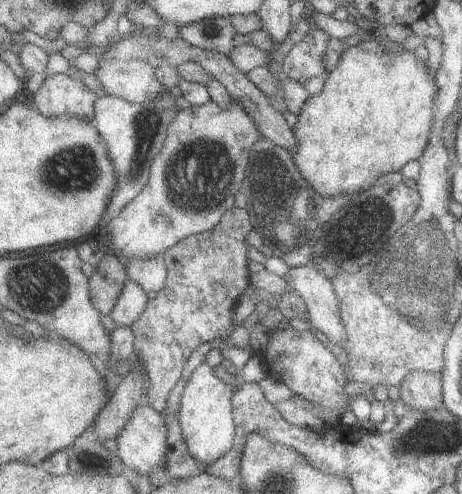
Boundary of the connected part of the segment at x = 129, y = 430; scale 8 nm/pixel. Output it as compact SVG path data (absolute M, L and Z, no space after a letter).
M145 402L137 405L127 418L123 428L114 438L116 444L115 454L124 464L124 470L128 469L137 472L137 474L146 474L151 468L159 468L164 471L164 438L166 437L166 426L164 425L163 414L153 410Z

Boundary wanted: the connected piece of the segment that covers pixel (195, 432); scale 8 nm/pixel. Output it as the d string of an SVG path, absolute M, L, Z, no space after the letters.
M205 362L197 366L186 379L176 417L187 454L200 465L208 465L221 458L239 440L235 434L232 406L230 405L234 388L233 385L225 386L213 375L212 369Z

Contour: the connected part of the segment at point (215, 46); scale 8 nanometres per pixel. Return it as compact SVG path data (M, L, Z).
M211 17L178 27L178 36L191 46L226 55L235 34L228 17Z

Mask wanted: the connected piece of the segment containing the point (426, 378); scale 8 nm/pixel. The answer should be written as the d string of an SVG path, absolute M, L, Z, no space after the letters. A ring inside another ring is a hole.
M422 370L409 371L393 395L400 398L409 409L422 411L443 408L442 375Z

